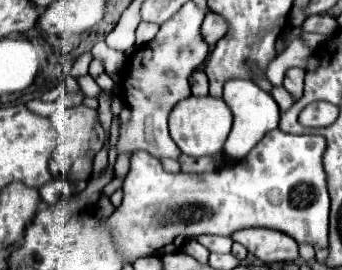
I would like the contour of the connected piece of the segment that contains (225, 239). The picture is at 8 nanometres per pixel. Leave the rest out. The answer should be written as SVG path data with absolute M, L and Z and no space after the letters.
M195 236L209 252L231 252L233 240L229 236Z

